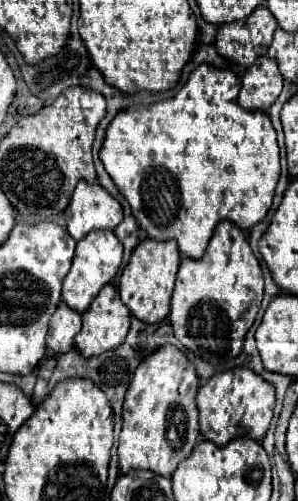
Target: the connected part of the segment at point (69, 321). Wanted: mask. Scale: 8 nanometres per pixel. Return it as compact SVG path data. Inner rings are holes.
M61 303L49 323L49 333L47 333L47 347L59 355L67 353L69 349L75 347L75 335L81 329L81 313L75 309L69 309L69 305Z

